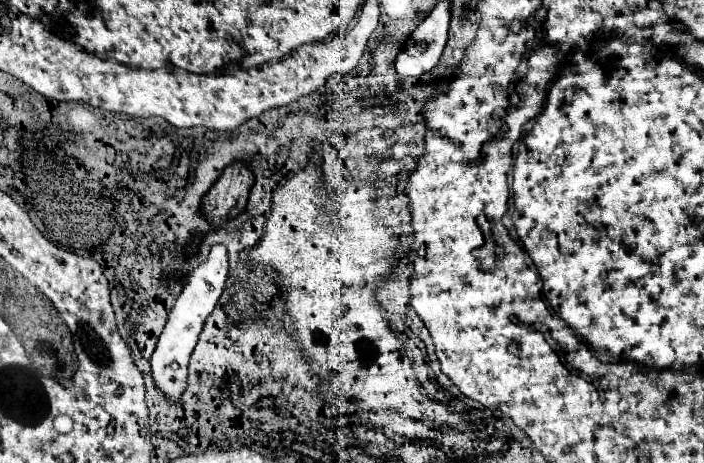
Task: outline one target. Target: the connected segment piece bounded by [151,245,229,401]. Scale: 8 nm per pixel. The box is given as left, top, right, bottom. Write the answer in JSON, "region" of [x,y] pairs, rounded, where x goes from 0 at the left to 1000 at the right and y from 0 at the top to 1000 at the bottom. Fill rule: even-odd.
{"region":[[[303,529],[294,559],[283,577],[277,577],[274,585],[266,590],[266,603],[260,611],[260,629],[240,672],[240,693],[234,702],[234,715],[226,728],[226,741],[223,741],[223,754],[220,754],[217,771],[214,771],[214,801],[217,801],[217,819],[220,819],[223,836],[243,866],[254,866],[257,849],[263,844],[268,771],[271,771],[274,749],[277,749],[277,741],[283,732],[283,719],[288,711],[288,693],[303,672],[303,663],[308,659],[308,650],[317,633],[320,603],[322,603],[322,581],[325,581],[322,538],[317,529]]]}

